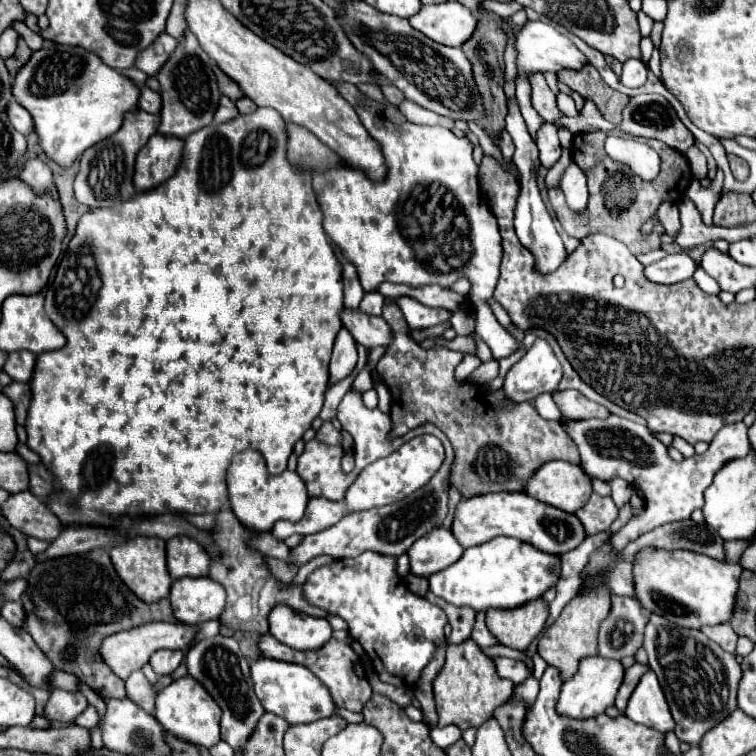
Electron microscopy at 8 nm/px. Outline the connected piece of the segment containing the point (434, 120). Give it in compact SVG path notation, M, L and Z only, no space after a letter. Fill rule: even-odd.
M404 101L404 105L400 105L400 111L404 113L404 117L408 121L414 121L414 123L420 123L420 125L442 125L442 127L448 127L452 129L454 127L454 121L448 119L448 117L442 117L442 115L436 115L412 101Z

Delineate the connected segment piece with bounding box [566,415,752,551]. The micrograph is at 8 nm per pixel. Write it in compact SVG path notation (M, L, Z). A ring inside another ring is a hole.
M610 415L608 419L568 421L566 433L578 445L580 463L584 465L584 469L590 475L594 475L602 481L620 477L620 479L628 481L632 487L642 489L646 495L644 511L640 515L636 515L632 521L628 521L618 533L612 535L612 545L614 545L614 549L620 547L620 551L628 543L638 539L638 535L644 535L664 523L690 519L690 515L696 509L704 507L704 489L710 487L714 473L726 461L746 457L752 449L750 441L748 441L748 427L742 421L722 427L704 455L688 457L682 463L676 463L668 457L668 447L664 447L652 435L652 431L648 427L638 425L638 423L618 417L618 415Z

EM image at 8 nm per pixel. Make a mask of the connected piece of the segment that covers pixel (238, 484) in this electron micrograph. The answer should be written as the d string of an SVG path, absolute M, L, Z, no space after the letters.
M248 449L234 455L232 465L228 469L228 493L236 517L254 531L270 531L280 519L298 521L304 515L306 503L310 499L304 491L304 481L296 471L286 469L280 475L268 473L264 457L256 449Z

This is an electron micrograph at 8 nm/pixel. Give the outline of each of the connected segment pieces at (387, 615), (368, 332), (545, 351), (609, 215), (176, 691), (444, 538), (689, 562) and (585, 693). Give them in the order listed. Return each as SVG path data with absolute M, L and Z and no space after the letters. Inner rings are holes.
M362 553L356 558L341 558L332 565L316 569L304 583L308 601L348 623L350 635L360 641L380 681L394 687L412 687L422 669L432 661L436 649L446 645L446 613L414 595L396 575L396 559L378 553Z
M346 307L342 309L340 317L342 317L342 325L366 349L374 349L380 345L388 347L392 343L392 329L382 317L366 315L362 311L350 311Z
M536 339L528 353L512 365L504 379L506 397L512 401L534 401L544 391L554 391L562 379L562 367L546 339Z
M588 133L588 135L574 135L574 143L572 143L572 157L576 161L576 165L586 173L588 177L588 191L590 191L590 199L588 199L588 207L580 213L570 213L570 219L562 219L562 227L570 237L582 239L590 233L606 233L612 235L616 239L620 239L622 243L626 243L626 247L634 253L648 253L654 249L660 249L660 235L664 233L664 229L660 225L654 227L654 231L648 237L642 237L640 227L646 223L646 219L650 219L658 205L662 201L678 201L686 187L688 181L692 179L690 167L686 157L682 153L671 149L658 139L644 139L654 151L658 151L662 155L662 167L660 167L660 175L654 181L642 181L640 177L632 175L632 171L626 165L614 163L606 151L604 151L604 139L608 135L622 135L622 133Z
M182 677L174 683L170 683L168 687L164 687L156 699L156 719L164 725L164 729L168 733L172 733L174 737L200 745L200 747L212 747L220 741L220 707L216 701L212 701L212 697L204 691L204 687L200 687L200 683L196 683L192 677Z
M438 527L428 535L420 537L410 549L410 571L420 577L430 577L436 571L442 571L456 563L462 557L462 547L452 535L450 529Z
M648 547L648 551L640 551L640 555L636 555L632 573L636 599L644 609L662 615L676 625L700 629L702 625L724 623L732 617L742 567L720 563L694 551L656 551L656 547Z
M600 655L584 657L580 661L578 673L562 685L558 711L562 715L568 715L568 717L584 717L584 719L604 713L606 707L614 705L618 687L622 685L622 679L624 679L624 671L626 669L624 669L624 665L618 659L604 659Z

